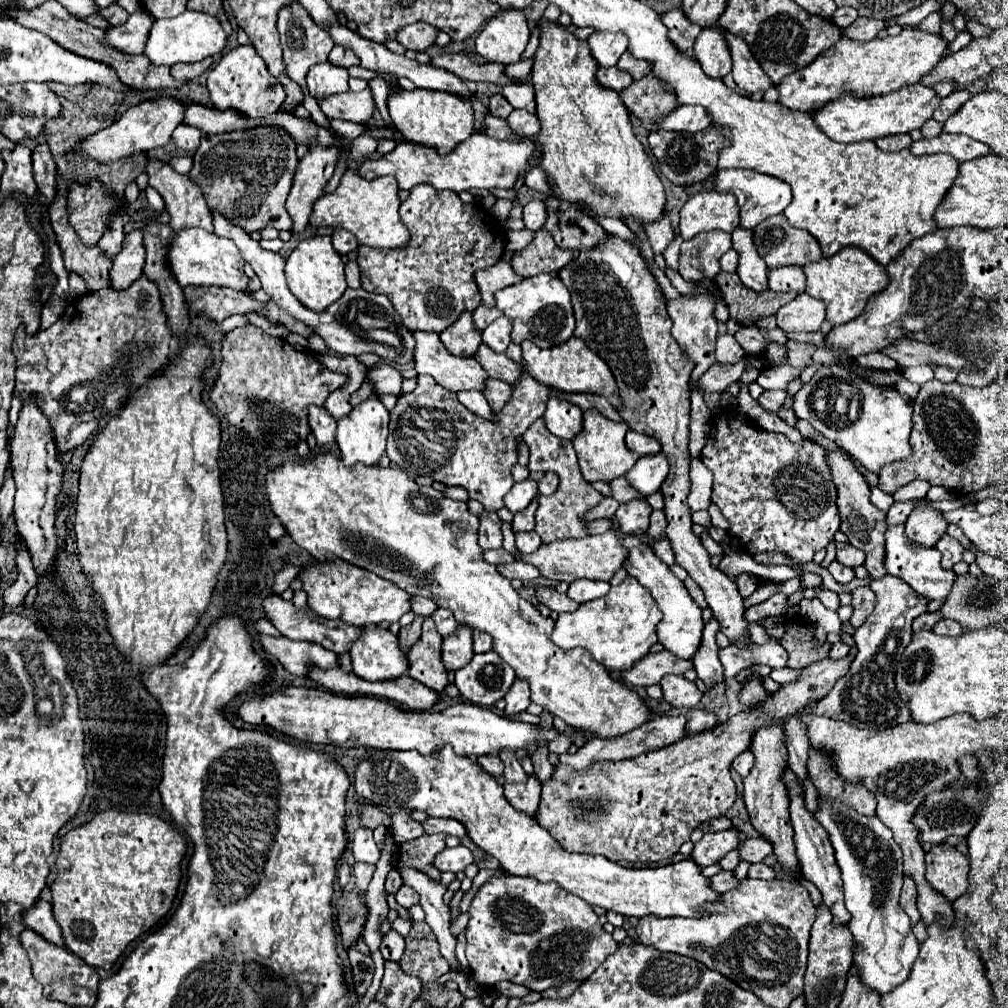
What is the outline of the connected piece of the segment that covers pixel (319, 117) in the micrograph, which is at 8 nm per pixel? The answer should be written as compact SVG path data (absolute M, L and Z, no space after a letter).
M295 1L291 7L283 7L283 11L279 11L279 21L277 21L277 29L281 35L281 47L283 47L283 63L285 63L285 73L291 81L295 81L297 85L301 85L303 89L303 107L311 113L311 117L315 119L315 123L323 123L323 127L329 127L327 117L323 115L323 111L319 109L319 103L315 103L315 99L311 99L311 93L305 85L305 77L309 73L309 69L313 65L325 63L329 51L333 49L331 37L327 35L327 31L315 27L315 23L309 19L307 11L303 11L303 7L299 7L299 3Z

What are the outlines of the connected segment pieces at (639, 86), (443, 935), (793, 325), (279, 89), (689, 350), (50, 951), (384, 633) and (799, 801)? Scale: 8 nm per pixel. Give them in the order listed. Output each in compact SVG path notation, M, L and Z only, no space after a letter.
M653 75L643 77L639 83L631 83L621 93L621 99L625 107L635 113L649 131L657 131L659 119L671 111L671 107L677 107L675 95L671 95L671 91L655 81Z
M401 871L401 877L405 881L405 885L413 887L419 895L421 895L421 907L425 911L425 921L427 925L433 929L439 947L441 947L441 955L449 961L451 967L457 967L457 957L455 957L455 937L449 931L449 907L443 903L443 893L447 891L445 885L435 883L433 879L427 879L427 875L419 873L419 871Z
M807 293L797 295L791 303L783 305L777 311L777 325L785 333L813 333L819 331L821 323L825 321L825 305L821 299L815 299Z
M237 45L227 55L223 55L219 65L207 75L207 89L211 93L211 101L215 107L231 107L251 117L275 113L285 101L283 85L275 81L275 77L267 69L267 63L259 57L253 45Z
M709 293L699 295L699 297L679 297L671 299L667 303L667 313L673 321L673 337L679 343L679 347L685 351L685 355L695 363L693 375L691 375L691 385L695 385L695 379L707 371L715 363L715 337L717 337L717 321L713 317L713 299Z
M25 929L19 935L19 941L21 941L23 949L27 951L29 961L33 965L33 977L43 985L43 995L47 999L63 1001L69 1007L93 1007L95 1005L99 975L95 975L97 971L91 965L87 965L81 957L73 955L69 949L47 941L33 929Z
M363 627L361 639L349 651L353 671L365 681L399 679L409 673L409 661L399 649L397 635L381 627Z
M787 769L785 773L785 783L791 795L791 823L795 829L795 847L797 847L797 859L799 859L799 867L801 867L801 875L805 879L809 879L811 883L815 883L815 887L821 891L823 895L823 903L829 907L829 911L833 913L833 923L835 925L847 925L849 923L849 915L847 909L843 907L843 883L839 883L839 867L835 863L835 853L831 851L831 841L827 831L821 827L821 823L817 823L817 819L805 809L805 801L801 797L801 789L795 781L793 771Z

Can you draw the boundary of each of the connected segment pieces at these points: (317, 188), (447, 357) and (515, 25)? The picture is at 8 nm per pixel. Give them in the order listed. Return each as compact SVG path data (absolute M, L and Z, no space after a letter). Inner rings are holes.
M311 147L299 161L291 193L287 197L287 213L293 221L291 233L301 233L313 211L313 203L323 195L327 181L333 177L339 149L337 147Z
M415 331L415 369L419 375L431 375L439 385L449 391L479 389L483 391L483 381L487 373L479 367L473 357L451 355L437 333Z
M499 11L475 39L477 53L491 63L517 63L529 43L529 25L521 11Z

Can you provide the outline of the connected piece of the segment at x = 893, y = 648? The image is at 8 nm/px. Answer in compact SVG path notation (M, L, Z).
M885 575L869 587L877 595L877 605L853 635L857 643L857 657L853 659L847 675L843 675L829 695L815 705L813 713L841 719L859 729L885 729L911 721L911 711L901 703L895 689L895 659L901 659L905 647L911 643L911 621L925 611L927 599L915 595L907 583L895 579L893 575Z

